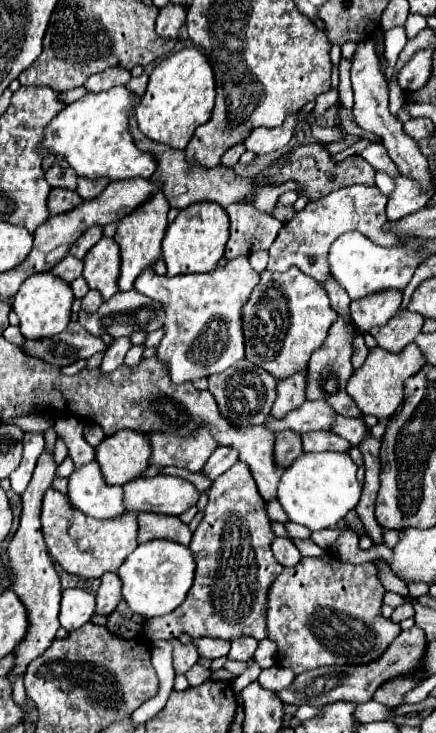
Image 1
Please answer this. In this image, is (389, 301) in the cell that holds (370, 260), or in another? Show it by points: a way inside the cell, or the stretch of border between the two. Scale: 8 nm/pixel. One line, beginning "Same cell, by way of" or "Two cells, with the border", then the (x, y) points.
Two cells, with the border (351, 301), (372, 297), (373, 295), (384, 293), (386, 290), (397, 290), (398, 292), (403, 291)

